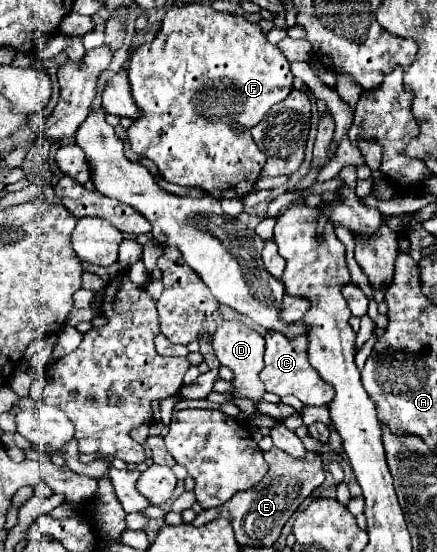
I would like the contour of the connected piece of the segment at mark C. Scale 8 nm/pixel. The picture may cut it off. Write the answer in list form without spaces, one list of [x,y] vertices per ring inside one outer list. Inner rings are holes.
[[[267,332],[265,334],[265,368],[261,370],[261,382],[265,384],[267,392],[273,392],[277,396],[287,396],[293,394],[297,396],[303,404],[307,406],[327,406],[333,396],[335,390],[325,384],[321,380],[321,376],[317,376],[317,370],[309,364],[307,360],[307,338],[299,336],[297,340],[285,340],[285,336],[281,336],[279,332]]]

